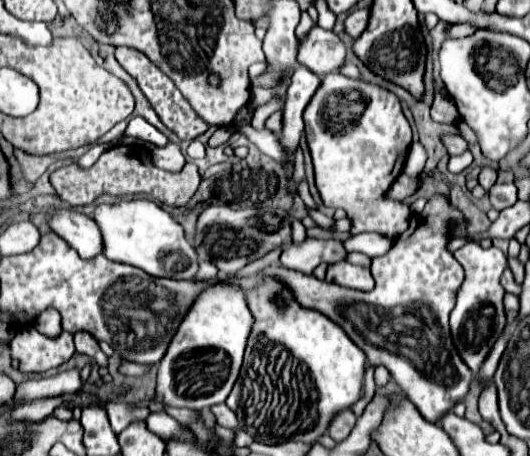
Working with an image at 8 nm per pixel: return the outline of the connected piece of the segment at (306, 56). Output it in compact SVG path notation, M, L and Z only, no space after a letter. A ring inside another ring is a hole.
M315 25L303 39L297 41L297 61L321 77L343 65L345 47L333 31L325 31Z

